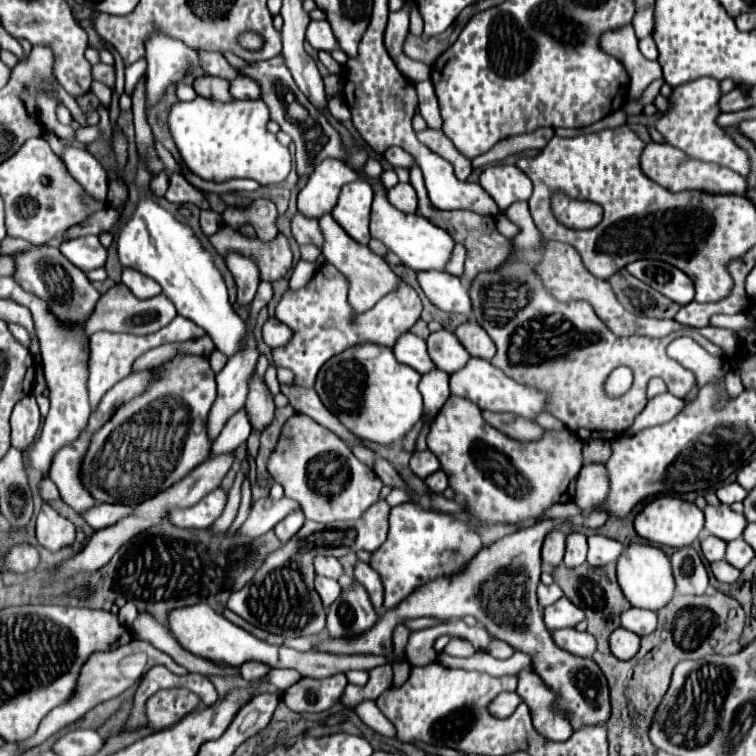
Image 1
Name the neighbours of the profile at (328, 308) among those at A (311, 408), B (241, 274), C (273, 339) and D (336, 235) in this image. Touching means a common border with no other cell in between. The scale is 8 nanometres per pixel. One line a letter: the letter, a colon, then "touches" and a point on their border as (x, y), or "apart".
A: touches (302, 386)
B: apart
C: touches (289, 327)
D: touches (349, 286)

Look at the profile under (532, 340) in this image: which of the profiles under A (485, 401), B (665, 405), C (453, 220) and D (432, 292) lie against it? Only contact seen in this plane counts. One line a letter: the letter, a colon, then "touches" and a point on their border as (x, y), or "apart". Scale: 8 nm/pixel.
A: touches (522, 383)
B: touches (635, 417)
C: touches (486, 271)
D: touches (470, 300)

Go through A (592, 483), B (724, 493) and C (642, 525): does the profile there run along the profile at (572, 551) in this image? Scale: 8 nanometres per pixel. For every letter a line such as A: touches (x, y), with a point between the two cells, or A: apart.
A: apart
B: apart
C: apart

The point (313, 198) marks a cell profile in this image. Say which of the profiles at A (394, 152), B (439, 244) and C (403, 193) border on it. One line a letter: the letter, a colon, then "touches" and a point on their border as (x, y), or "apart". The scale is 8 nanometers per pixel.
A: apart
B: touches (351, 168)
C: apart

